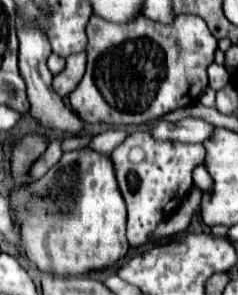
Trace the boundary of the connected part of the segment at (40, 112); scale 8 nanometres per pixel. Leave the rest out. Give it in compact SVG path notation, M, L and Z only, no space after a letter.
M25 21L19 29L17 29L17 37L19 37L19 71L27 83L27 95L29 95L29 103L31 103L31 115L35 119L39 119L39 123L43 127L49 129L61 129L67 133L79 133L81 131L81 119L63 105L61 97L53 91L53 75L47 69L45 61L51 55L51 47L49 47L49 37L45 35L45 27L37 25L35 21Z

